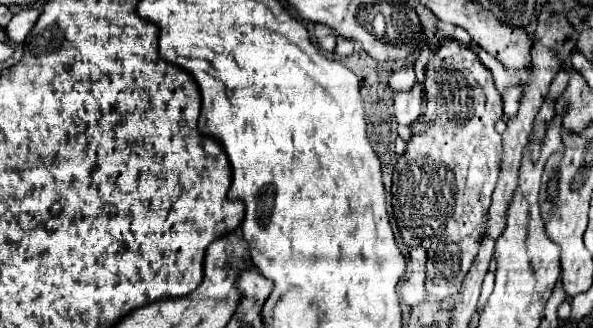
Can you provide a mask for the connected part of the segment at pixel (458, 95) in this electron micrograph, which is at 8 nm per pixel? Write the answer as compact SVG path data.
M445 41L431 57L425 77L427 113L421 121L411 125L413 139L407 143L403 157L397 157L393 173L393 213L403 241L409 247L427 249L427 279L425 287L435 299L445 299L461 289L461 281L467 275L473 259L477 257L481 239L485 235L487 211L491 205L491 193L497 183L501 165L501 135L493 129L493 123L501 119L503 105L501 95L493 85L491 71L481 65L471 49L457 41Z

